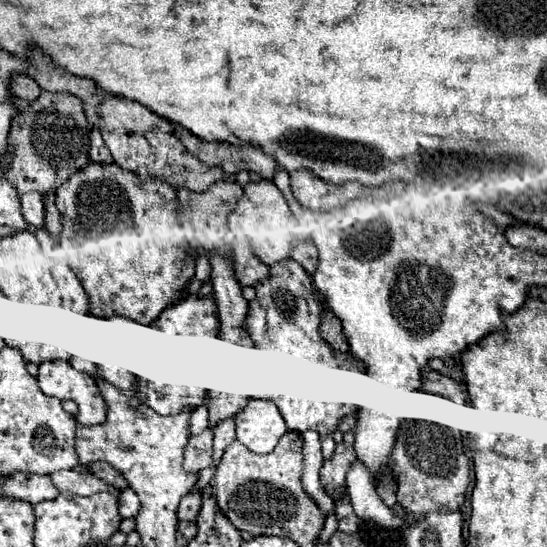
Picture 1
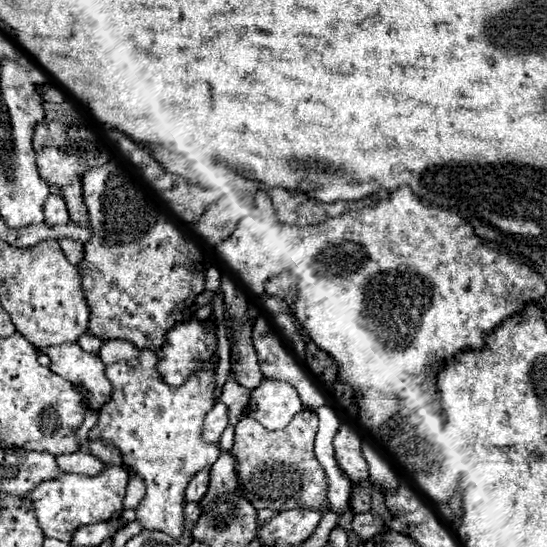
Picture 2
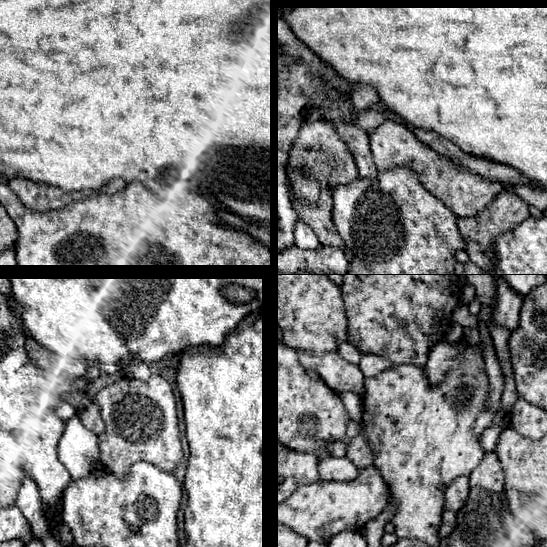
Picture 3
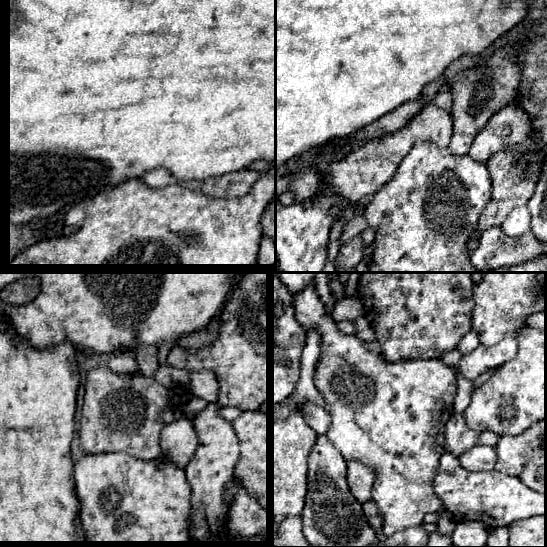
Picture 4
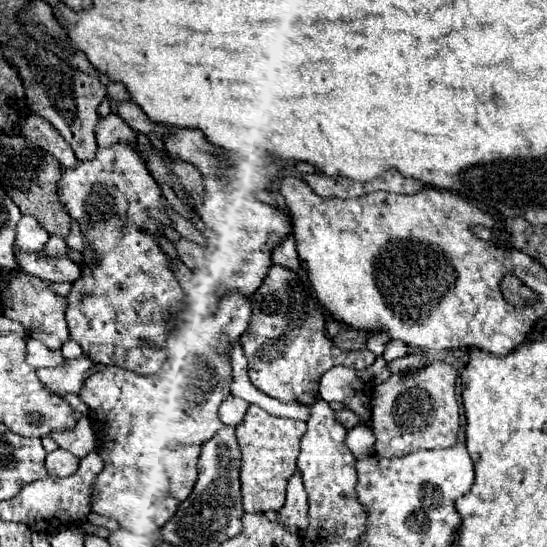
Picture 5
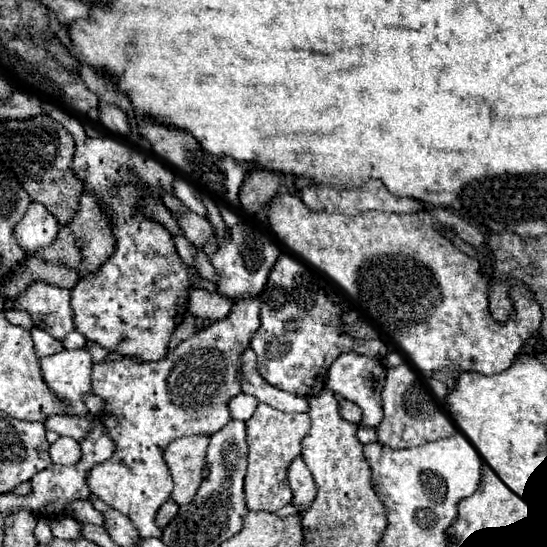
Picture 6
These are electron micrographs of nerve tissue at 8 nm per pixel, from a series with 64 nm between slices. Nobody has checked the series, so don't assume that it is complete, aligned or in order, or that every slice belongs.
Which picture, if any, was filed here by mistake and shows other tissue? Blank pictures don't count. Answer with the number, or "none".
none

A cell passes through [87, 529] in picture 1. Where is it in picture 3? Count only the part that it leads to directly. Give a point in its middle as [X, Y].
[319, 511]

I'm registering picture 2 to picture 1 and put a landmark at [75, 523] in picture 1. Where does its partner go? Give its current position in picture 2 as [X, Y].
[83, 509]

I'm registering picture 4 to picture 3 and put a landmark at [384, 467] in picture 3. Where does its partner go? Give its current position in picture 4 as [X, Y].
[432, 458]

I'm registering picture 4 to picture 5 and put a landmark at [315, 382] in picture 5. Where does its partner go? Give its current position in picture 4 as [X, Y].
[225, 381]

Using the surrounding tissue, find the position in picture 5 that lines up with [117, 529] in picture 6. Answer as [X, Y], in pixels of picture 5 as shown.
[114, 539]

